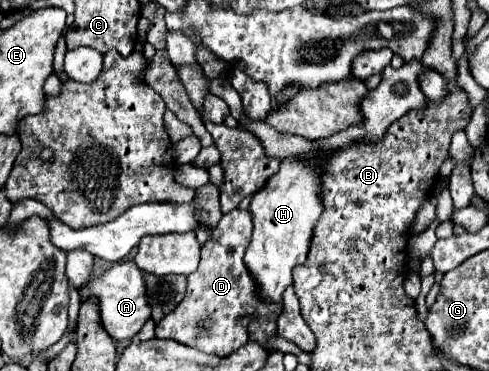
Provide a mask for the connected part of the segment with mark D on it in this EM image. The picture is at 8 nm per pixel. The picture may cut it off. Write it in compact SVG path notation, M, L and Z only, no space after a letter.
M235 209L225 213L213 227L211 243L201 247L197 271L187 275L187 293L183 301L163 317L155 327L155 337L173 339L187 347L195 347L209 355L231 355L249 341L249 325L255 317L275 321L281 303L267 303L259 295L259 285L243 263L245 249L251 241L251 211Z

